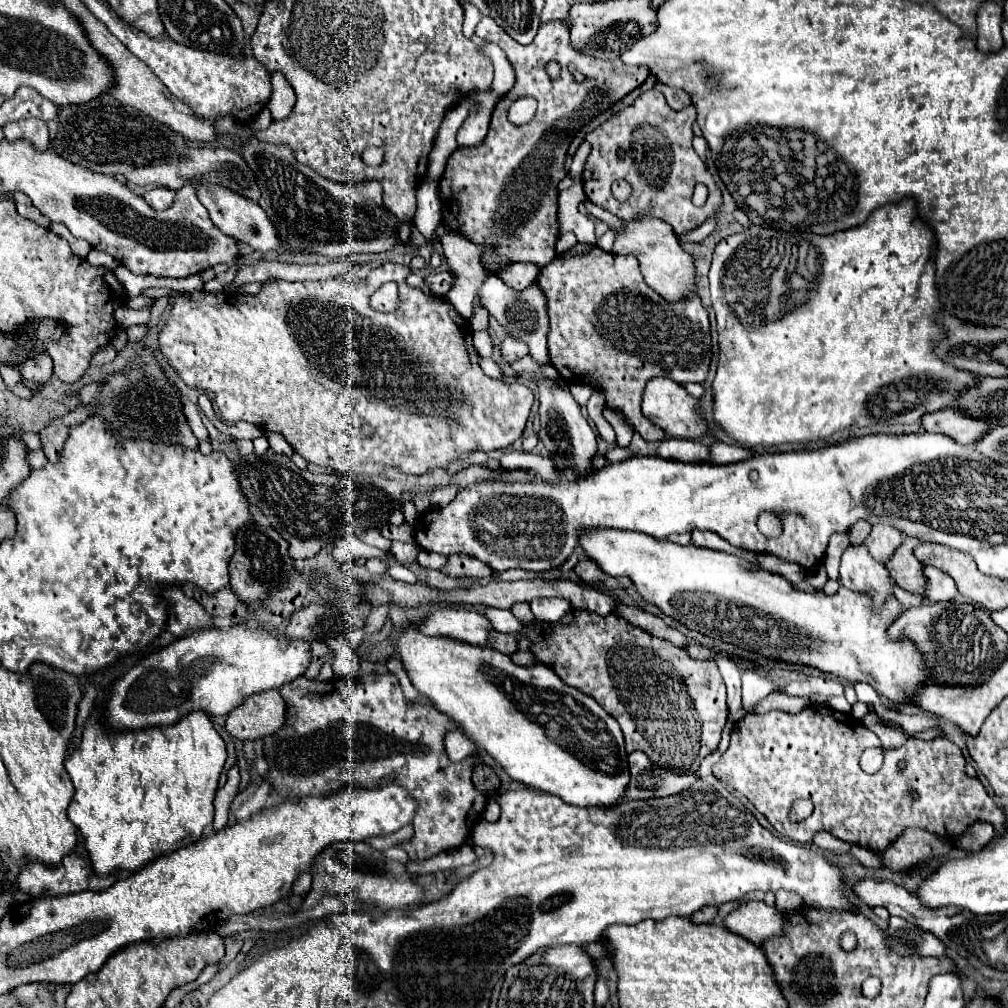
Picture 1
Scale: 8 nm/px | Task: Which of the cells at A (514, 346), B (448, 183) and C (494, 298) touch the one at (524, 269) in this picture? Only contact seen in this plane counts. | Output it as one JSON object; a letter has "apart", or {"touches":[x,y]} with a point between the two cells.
{"A":"apart","B":{"touches":[519,262]},"C":{"touches":[512,286]}}

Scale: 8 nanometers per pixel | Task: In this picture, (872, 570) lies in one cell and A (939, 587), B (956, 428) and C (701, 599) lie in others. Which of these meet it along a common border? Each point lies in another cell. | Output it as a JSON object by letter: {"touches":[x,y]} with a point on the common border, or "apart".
{"A":"apart","B":"apart","C":{"touches":[869,596]}}

